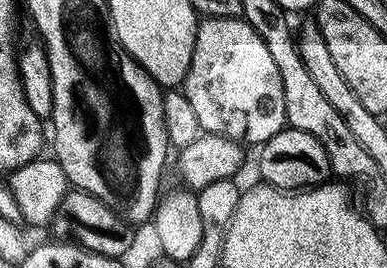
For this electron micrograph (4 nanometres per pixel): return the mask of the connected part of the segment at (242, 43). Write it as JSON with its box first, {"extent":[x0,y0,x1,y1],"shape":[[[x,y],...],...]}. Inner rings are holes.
{"extent":[182,18,287,145],"shape":[[[204,18],[198,24],[193,45],[193,57],[183,79],[182,86],[187,87],[187,103],[199,122],[199,131],[209,135],[220,135],[234,139],[240,144],[255,143],[261,145],[269,141],[277,132],[287,127],[285,113],[285,89],[281,85],[281,73],[277,71],[277,61],[273,61],[265,41],[250,25],[246,18],[213,19]]]}

